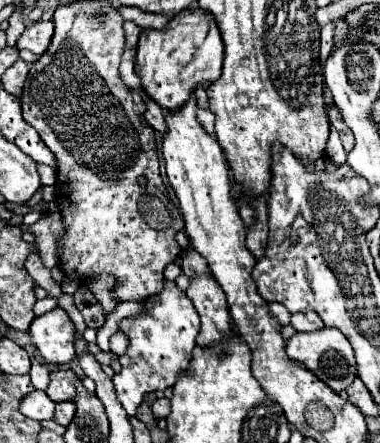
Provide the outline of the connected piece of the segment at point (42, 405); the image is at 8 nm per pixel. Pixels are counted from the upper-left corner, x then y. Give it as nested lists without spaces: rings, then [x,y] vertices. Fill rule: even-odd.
[[[33,391],[31,395],[27,395],[21,403],[21,411],[23,415],[37,419],[37,421],[45,421],[45,419],[53,419],[53,411],[55,411],[55,403],[47,397],[45,391]]]

